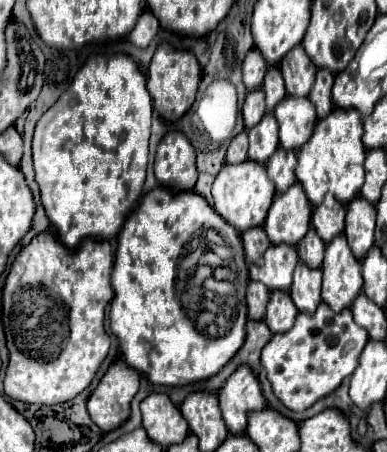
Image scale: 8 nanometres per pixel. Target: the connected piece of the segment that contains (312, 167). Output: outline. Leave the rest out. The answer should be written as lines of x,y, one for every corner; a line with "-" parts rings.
334,107
326,119
318,121
310,141
298,151
296,179
304,185
312,205
320,205
326,193
332,193
340,203
350,203
360,195
364,181
364,157
366,147
362,143
362,115
358,115
356,109

